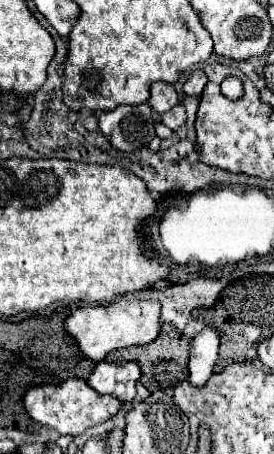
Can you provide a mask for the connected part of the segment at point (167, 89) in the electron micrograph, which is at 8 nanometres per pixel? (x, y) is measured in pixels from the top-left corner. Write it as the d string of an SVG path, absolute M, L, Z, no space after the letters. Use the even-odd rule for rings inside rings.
M158 81L150 87L150 107L156 113L166 113L178 103L180 103L180 99L178 99L178 93L176 93L174 85Z

